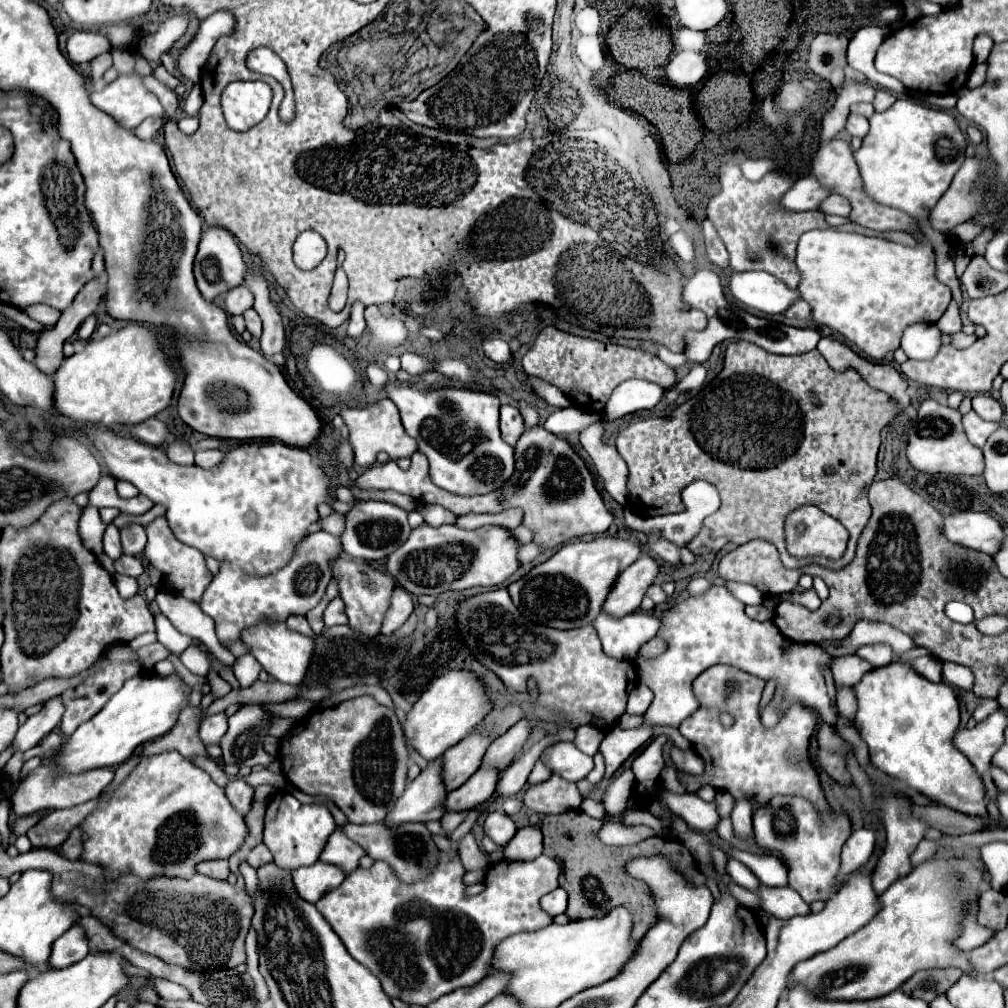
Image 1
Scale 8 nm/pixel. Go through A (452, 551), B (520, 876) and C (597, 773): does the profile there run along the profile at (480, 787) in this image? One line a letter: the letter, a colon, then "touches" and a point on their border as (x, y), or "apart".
A: apart
B: apart
C: apart

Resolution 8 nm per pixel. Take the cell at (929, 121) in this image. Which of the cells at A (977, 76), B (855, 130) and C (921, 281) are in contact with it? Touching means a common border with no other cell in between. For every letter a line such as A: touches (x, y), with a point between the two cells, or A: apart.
A: apart
B: touches (869, 129)
C: touches (934, 266)

